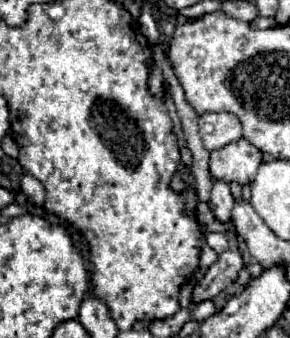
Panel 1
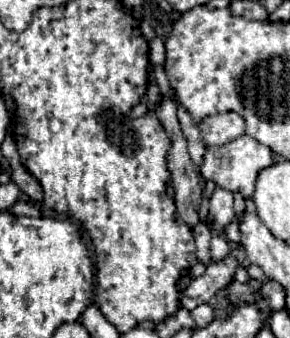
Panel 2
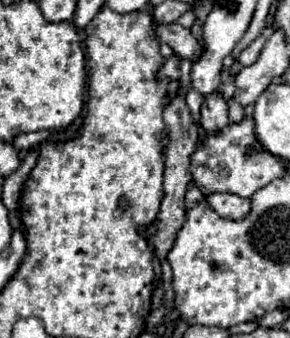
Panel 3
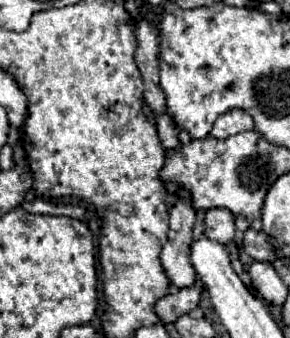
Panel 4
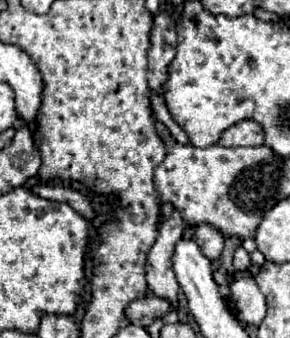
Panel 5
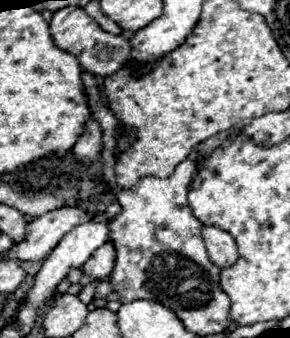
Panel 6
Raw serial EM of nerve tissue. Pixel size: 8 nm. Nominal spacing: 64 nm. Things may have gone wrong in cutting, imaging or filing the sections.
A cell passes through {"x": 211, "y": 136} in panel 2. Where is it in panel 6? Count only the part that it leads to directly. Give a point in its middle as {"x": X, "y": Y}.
{"x": 220, "y": 247}

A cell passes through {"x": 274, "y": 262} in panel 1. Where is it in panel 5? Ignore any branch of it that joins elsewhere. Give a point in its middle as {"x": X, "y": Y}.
{"x": 241, "y": 259}

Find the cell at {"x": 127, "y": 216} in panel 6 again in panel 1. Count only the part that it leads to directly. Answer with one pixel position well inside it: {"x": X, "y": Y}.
{"x": 238, "y": 163}

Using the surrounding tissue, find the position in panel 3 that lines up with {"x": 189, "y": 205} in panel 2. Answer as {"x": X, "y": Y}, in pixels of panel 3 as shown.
{"x": 185, "y": 129}

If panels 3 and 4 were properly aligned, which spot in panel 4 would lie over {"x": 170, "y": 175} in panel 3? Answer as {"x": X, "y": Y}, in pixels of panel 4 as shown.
{"x": 170, "y": 161}

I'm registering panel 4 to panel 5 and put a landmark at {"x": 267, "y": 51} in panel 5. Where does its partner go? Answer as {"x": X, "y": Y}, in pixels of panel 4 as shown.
{"x": 249, "y": 35}

